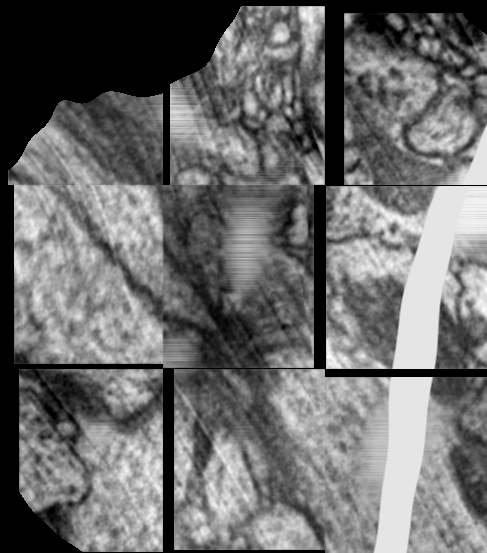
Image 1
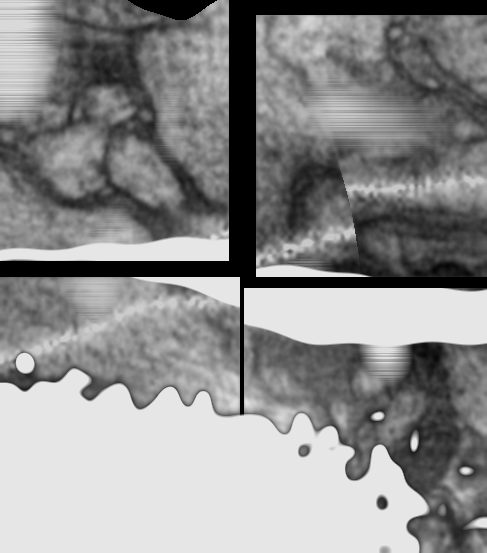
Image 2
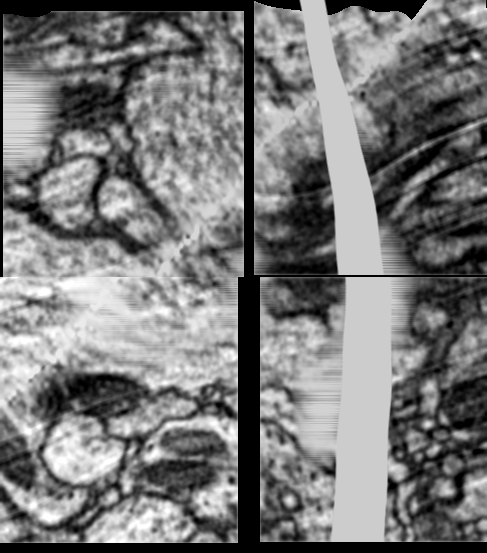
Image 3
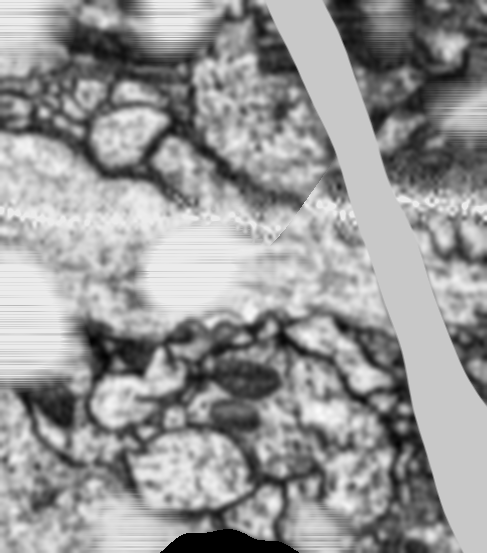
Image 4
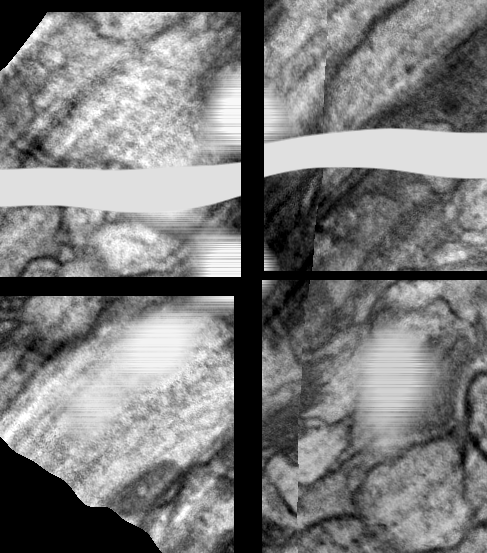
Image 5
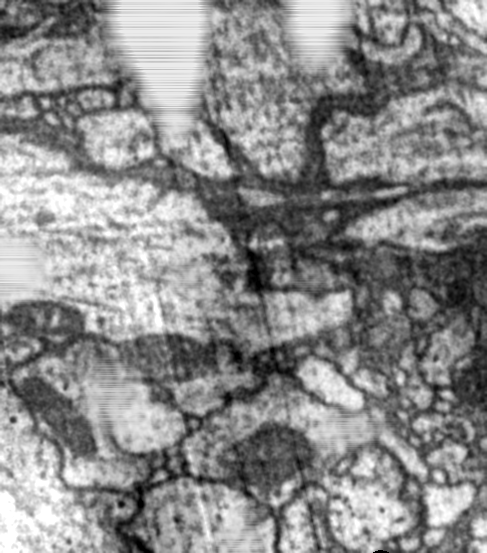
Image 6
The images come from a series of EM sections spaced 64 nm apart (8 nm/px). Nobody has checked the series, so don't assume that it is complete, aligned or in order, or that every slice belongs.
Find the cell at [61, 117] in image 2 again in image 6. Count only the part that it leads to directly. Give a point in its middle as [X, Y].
[90, 101]

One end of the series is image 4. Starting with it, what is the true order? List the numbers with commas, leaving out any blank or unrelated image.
4, 3, 2, 6, 5, 1

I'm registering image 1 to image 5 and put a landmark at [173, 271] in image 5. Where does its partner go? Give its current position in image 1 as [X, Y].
[240, 435]

